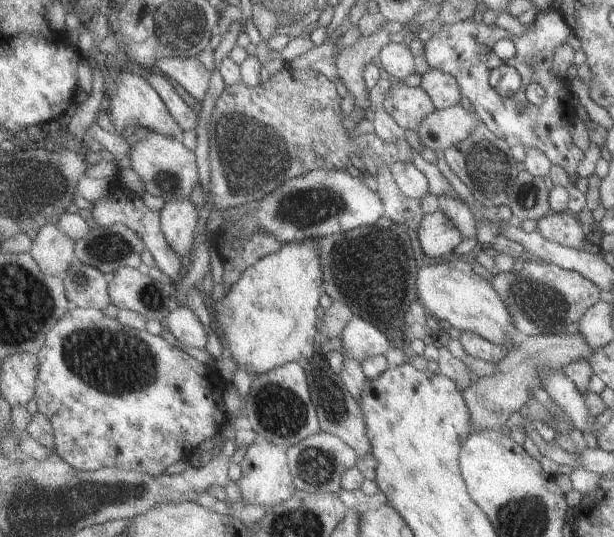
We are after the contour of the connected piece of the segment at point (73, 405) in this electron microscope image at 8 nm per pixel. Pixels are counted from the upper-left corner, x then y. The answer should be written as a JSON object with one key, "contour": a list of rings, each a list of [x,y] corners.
{"contour":[[[96,308],[70,309],[67,314],[54,326],[52,331],[47,332],[47,342],[37,353],[40,360],[39,379],[35,393],[35,403],[38,411],[51,419],[55,437],[55,451],[61,455],[72,467],[79,470],[99,470],[102,468],[120,468],[121,470],[141,471],[142,473],[160,476],[166,467],[186,460],[190,455],[197,452],[198,445],[204,443],[221,431],[222,425],[229,420],[227,407],[225,405],[226,387],[224,379],[218,373],[213,363],[201,363],[174,345],[169,335],[152,335],[147,330],[128,327],[117,320],[109,311]]]}

